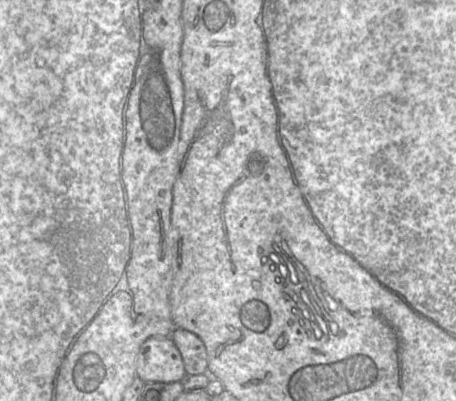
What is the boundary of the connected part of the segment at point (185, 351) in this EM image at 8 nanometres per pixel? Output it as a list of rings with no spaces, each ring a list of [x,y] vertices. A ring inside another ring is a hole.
[[[174,328],[170,337],[181,354],[187,374],[208,374],[206,348],[196,334],[182,328]]]

